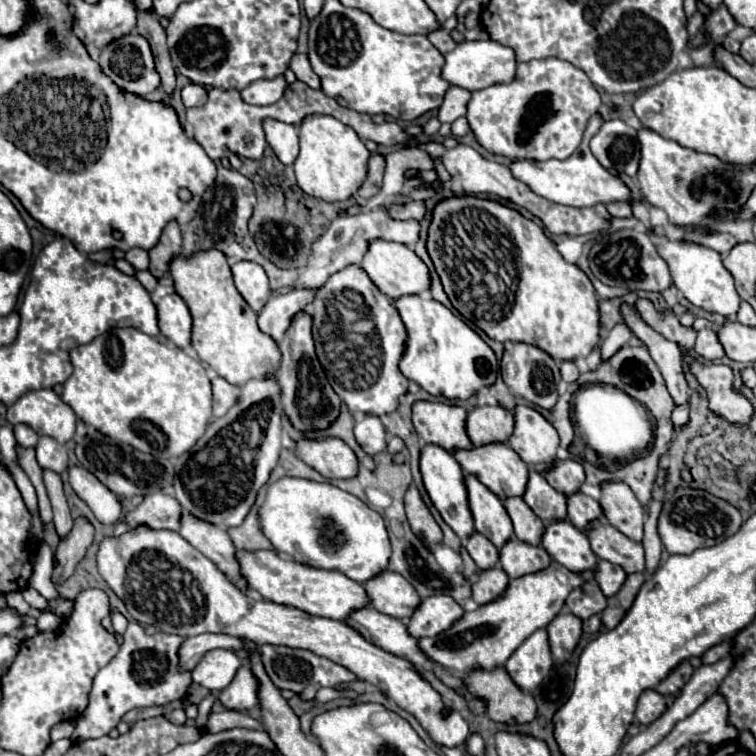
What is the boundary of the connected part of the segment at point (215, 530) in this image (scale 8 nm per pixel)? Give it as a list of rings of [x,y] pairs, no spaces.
[[[188,512],[182,514],[182,528],[180,536],[186,538],[196,550],[200,550],[208,560],[212,560],[220,572],[244,594],[250,592],[248,582],[244,582],[244,576],[240,574],[240,564],[236,562],[236,546],[230,540],[228,532],[220,526],[202,522]]]

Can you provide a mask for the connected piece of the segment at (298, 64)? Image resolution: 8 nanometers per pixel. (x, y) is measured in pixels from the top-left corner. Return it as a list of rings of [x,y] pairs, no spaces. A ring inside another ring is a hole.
[[[294,54],[292,60],[290,60],[290,70],[296,74],[296,78],[298,78],[300,82],[308,84],[310,88],[320,88],[320,80],[318,80],[318,76],[314,74],[314,70],[312,70],[306,54]]]

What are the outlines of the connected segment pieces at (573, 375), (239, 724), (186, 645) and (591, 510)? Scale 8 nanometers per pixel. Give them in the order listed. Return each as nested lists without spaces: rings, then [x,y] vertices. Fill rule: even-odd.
[[[562,362],[560,364],[560,372],[562,372],[562,380],[568,382],[568,384],[576,382],[578,376],[580,376],[580,372],[578,372],[578,368],[576,368],[574,362]]]
[[[224,710],[224,712],[210,712],[208,714],[208,722],[210,722],[210,732],[222,732],[222,730],[230,730],[230,728],[250,728],[250,730],[264,730],[264,726],[250,718],[244,712],[236,712],[236,710]]]
[[[200,634],[200,636],[186,638],[180,644],[180,670],[192,670],[200,662],[200,658],[214,648],[240,650],[242,640],[228,634]]]
[[[582,492],[568,498],[568,520],[578,530],[584,530],[584,526],[588,526],[588,522],[592,522],[592,518],[604,518],[600,502],[592,500],[590,496],[586,496]]]

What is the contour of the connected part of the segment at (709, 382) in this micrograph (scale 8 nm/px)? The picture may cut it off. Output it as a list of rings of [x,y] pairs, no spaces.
[[[690,354],[682,356],[688,364],[688,370],[694,374],[702,390],[708,394],[708,408],[722,416],[732,426],[746,426],[752,416],[754,408],[748,398],[734,390],[734,370],[724,364],[700,364]]]

